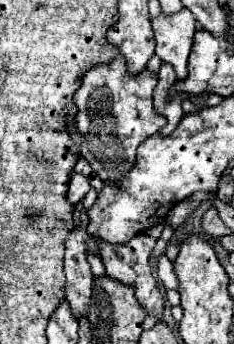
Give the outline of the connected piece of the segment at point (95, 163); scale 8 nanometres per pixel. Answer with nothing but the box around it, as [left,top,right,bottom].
[74,56,166,180]

